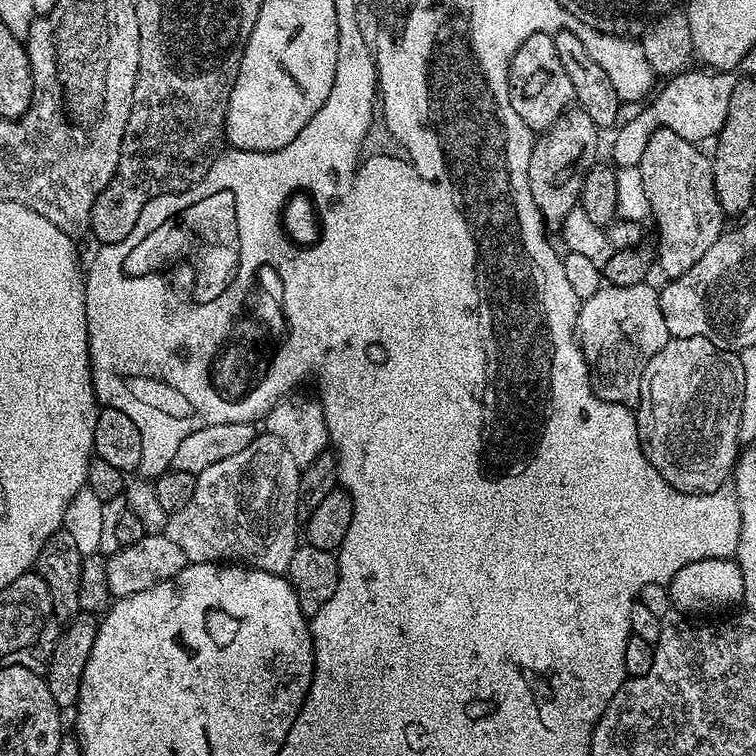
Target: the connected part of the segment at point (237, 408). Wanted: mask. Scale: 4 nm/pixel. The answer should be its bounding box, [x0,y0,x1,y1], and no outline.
[84,147,328,481]

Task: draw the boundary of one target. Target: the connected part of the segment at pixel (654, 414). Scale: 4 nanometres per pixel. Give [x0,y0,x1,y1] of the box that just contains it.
[634,338,746,492]

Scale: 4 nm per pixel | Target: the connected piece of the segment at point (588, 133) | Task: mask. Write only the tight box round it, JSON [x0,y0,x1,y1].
[528,106,598,233]

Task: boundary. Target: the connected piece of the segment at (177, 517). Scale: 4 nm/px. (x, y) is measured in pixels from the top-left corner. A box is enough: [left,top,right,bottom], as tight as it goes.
[163,434,301,574]

